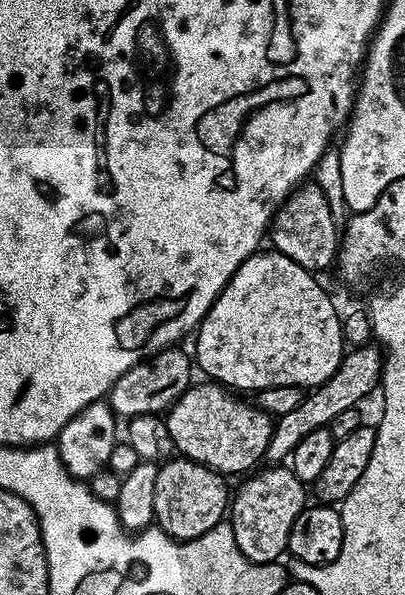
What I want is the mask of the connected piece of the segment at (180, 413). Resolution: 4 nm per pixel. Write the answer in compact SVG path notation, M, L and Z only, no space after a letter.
M192 383L165 413L169 438L173 438L175 452L193 462L201 462L220 474L250 473L256 467L254 464L267 455L273 427L272 417L258 403L251 401L250 404L247 401L250 399L228 390L224 385L203 383L207 384Z

